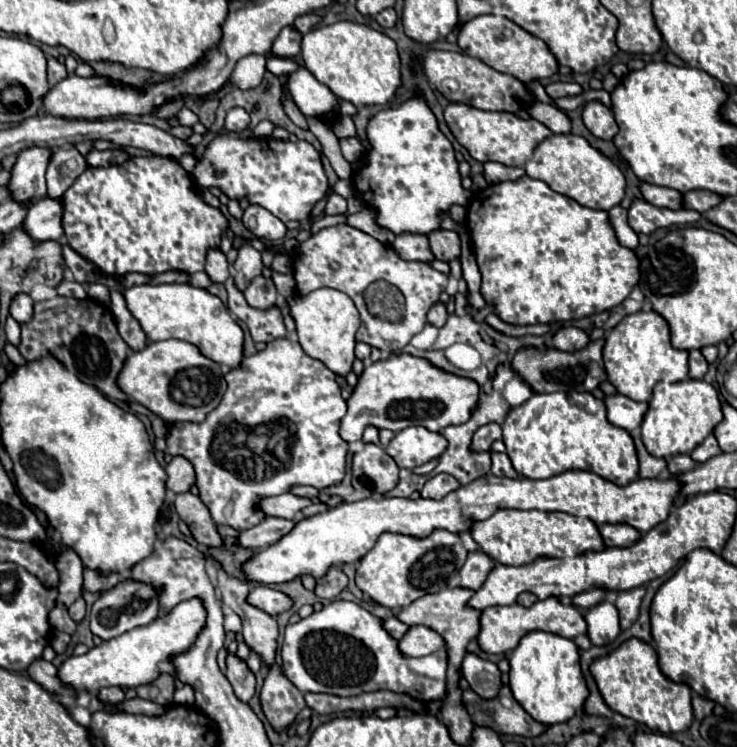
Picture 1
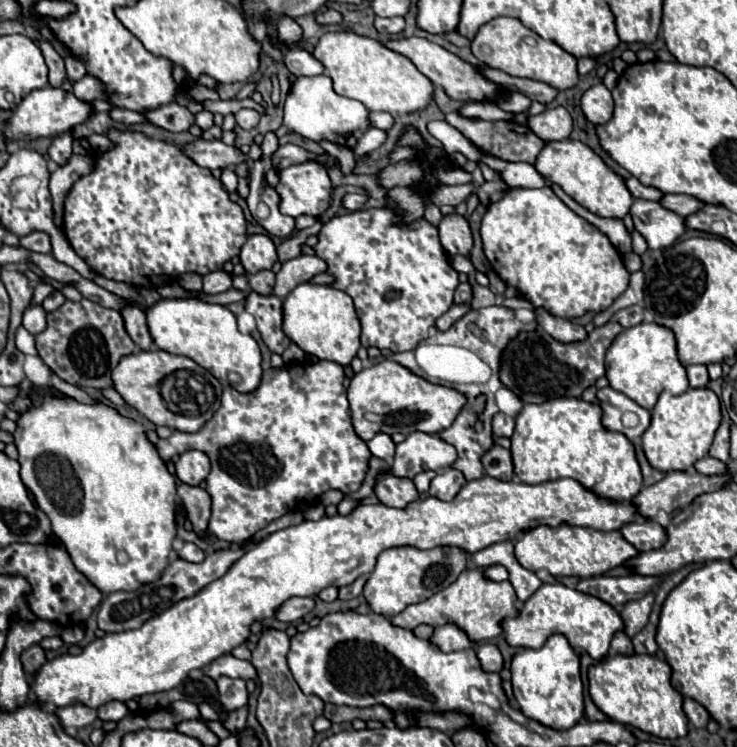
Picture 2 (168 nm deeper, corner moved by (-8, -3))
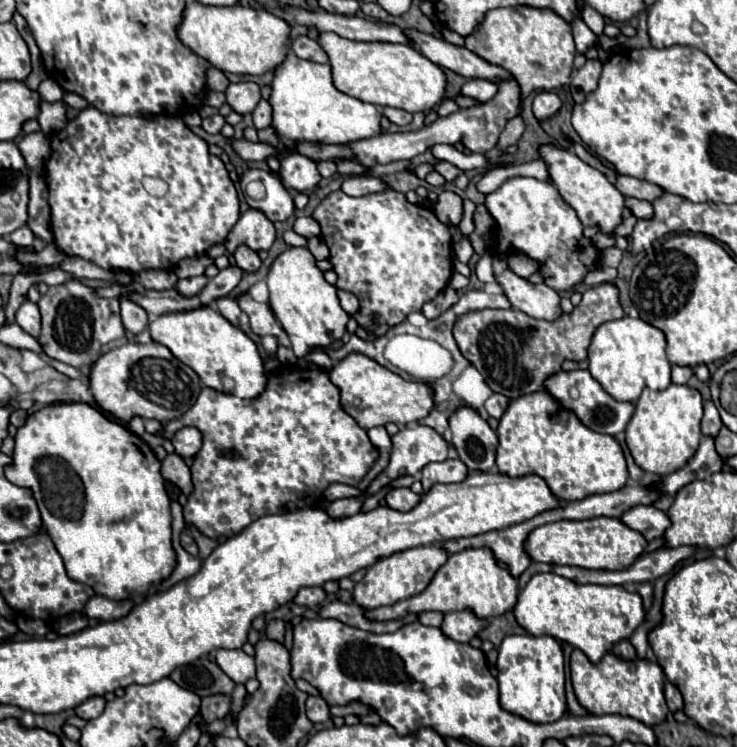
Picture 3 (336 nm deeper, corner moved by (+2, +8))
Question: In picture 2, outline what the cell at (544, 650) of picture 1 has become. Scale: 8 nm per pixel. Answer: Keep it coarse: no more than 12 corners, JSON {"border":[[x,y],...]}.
{"border":[[564,635],[512,659],[518,709],[556,731],[582,719]]}

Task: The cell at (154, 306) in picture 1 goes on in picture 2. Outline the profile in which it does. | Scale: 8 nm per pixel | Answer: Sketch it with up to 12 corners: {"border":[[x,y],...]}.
{"border":[[162,299],[146,311],[158,349],[254,393],[262,355],[224,305]]}

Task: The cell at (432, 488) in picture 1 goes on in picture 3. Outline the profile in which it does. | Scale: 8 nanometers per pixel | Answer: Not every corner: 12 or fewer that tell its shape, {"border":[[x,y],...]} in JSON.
{"border":[[458,460],[430,462],[420,472],[424,490],[460,482],[468,468]]}

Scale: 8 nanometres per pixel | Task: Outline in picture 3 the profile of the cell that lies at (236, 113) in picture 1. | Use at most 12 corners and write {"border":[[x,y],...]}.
{"border":[[254,82],[230,84],[226,102],[238,114],[248,114],[260,102]]}

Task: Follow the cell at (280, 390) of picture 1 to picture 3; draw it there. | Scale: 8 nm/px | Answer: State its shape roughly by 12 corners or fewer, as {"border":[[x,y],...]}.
{"border":[[320,368],[202,388],[184,520],[232,538],[378,458]]}

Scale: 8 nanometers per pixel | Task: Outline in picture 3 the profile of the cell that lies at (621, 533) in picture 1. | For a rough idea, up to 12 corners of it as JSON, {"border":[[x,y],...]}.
{"border":[[654,506],[630,508],[620,516],[646,540],[660,538],[670,526]]}

